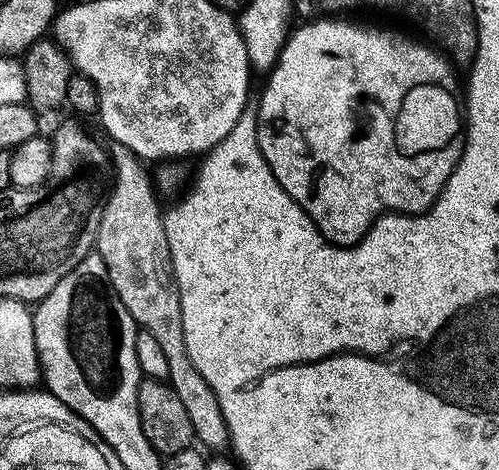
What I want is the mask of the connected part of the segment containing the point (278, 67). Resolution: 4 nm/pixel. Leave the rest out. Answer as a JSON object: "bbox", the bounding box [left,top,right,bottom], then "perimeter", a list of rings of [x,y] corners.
{"bbox":[256,16,466,246],"perimeter":[[[323,16],[313,20],[306,20],[301,23],[302,27],[295,29],[293,33],[287,37],[286,43],[282,46],[282,50],[278,53],[278,59],[274,62],[274,67],[268,72],[270,78],[266,82],[266,87],[262,90],[262,99],[256,105],[256,113],[258,115],[258,147],[264,156],[264,160],[268,160],[268,168],[272,172],[272,176],[276,176],[276,180],[280,184],[280,188],[284,188],[284,192],[288,192],[288,196],[292,196],[292,200],[296,200],[296,204],[300,204],[300,208],[304,208],[304,212],[314,223],[316,228],[335,246],[354,246],[365,236],[372,228],[372,224],[376,219],[381,218],[387,212],[396,214],[424,214],[433,206],[434,201],[440,196],[440,192],[445,188],[446,181],[452,176],[452,172],[456,168],[456,164],[460,160],[462,150],[466,146],[466,136],[464,133],[464,102],[460,97],[460,86],[458,90],[458,78],[454,75],[455,67],[452,65],[451,59],[445,53],[439,52],[433,45],[427,44],[425,41],[417,42],[414,38],[405,38],[398,30],[385,30],[382,26],[357,26],[354,22],[345,22],[347,19],[342,16]]]}

